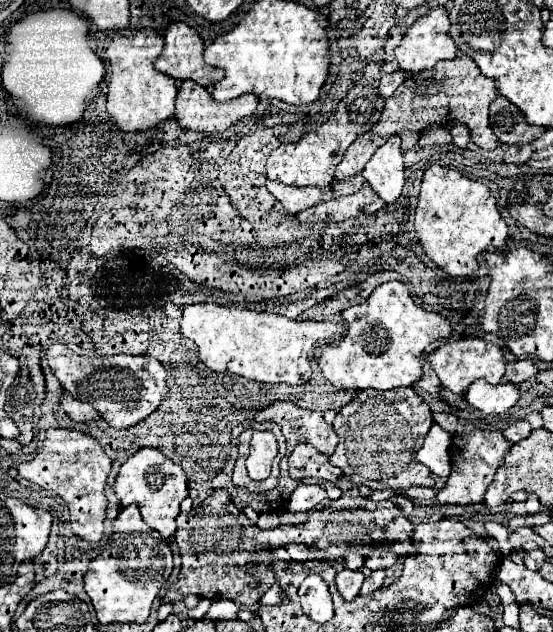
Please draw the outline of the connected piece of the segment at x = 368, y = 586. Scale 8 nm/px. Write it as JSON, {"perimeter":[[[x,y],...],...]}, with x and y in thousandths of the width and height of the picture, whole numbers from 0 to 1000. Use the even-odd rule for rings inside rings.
{"perimeter":[[[687,900],[687,903],[673,903],[669,913],[662,913],[662,919],[658,919],[655,932],[651,932],[651,941],[669,941],[673,935],[687,932],[691,922],[694,922],[694,913],[698,913],[698,903],[694,903],[694,900]]]}

